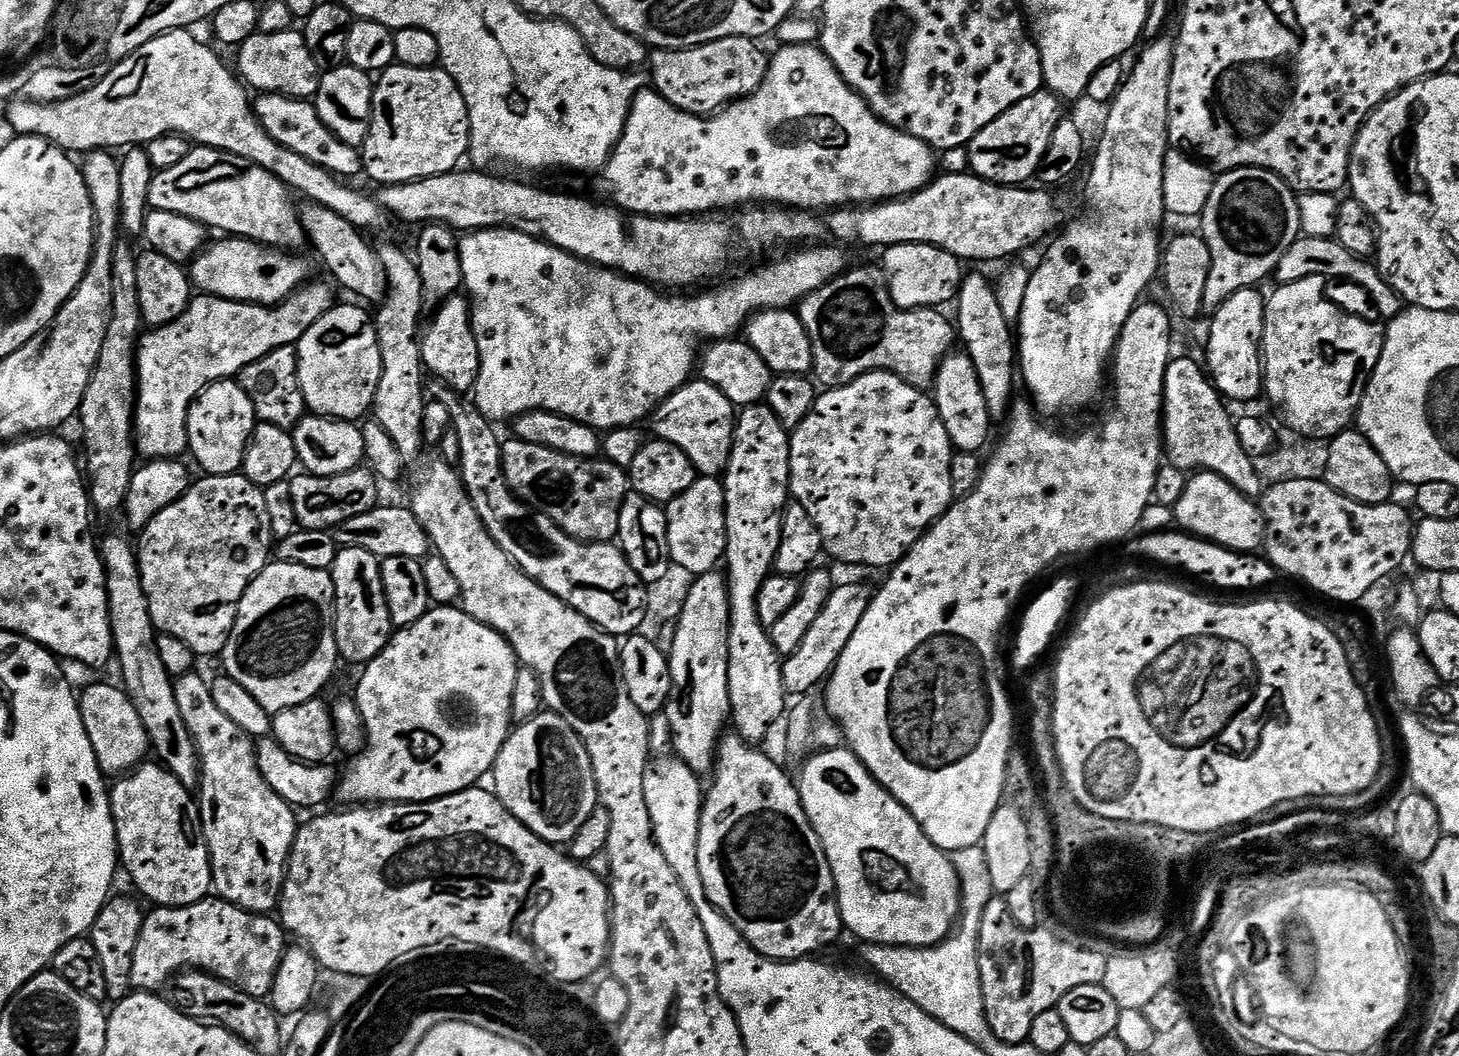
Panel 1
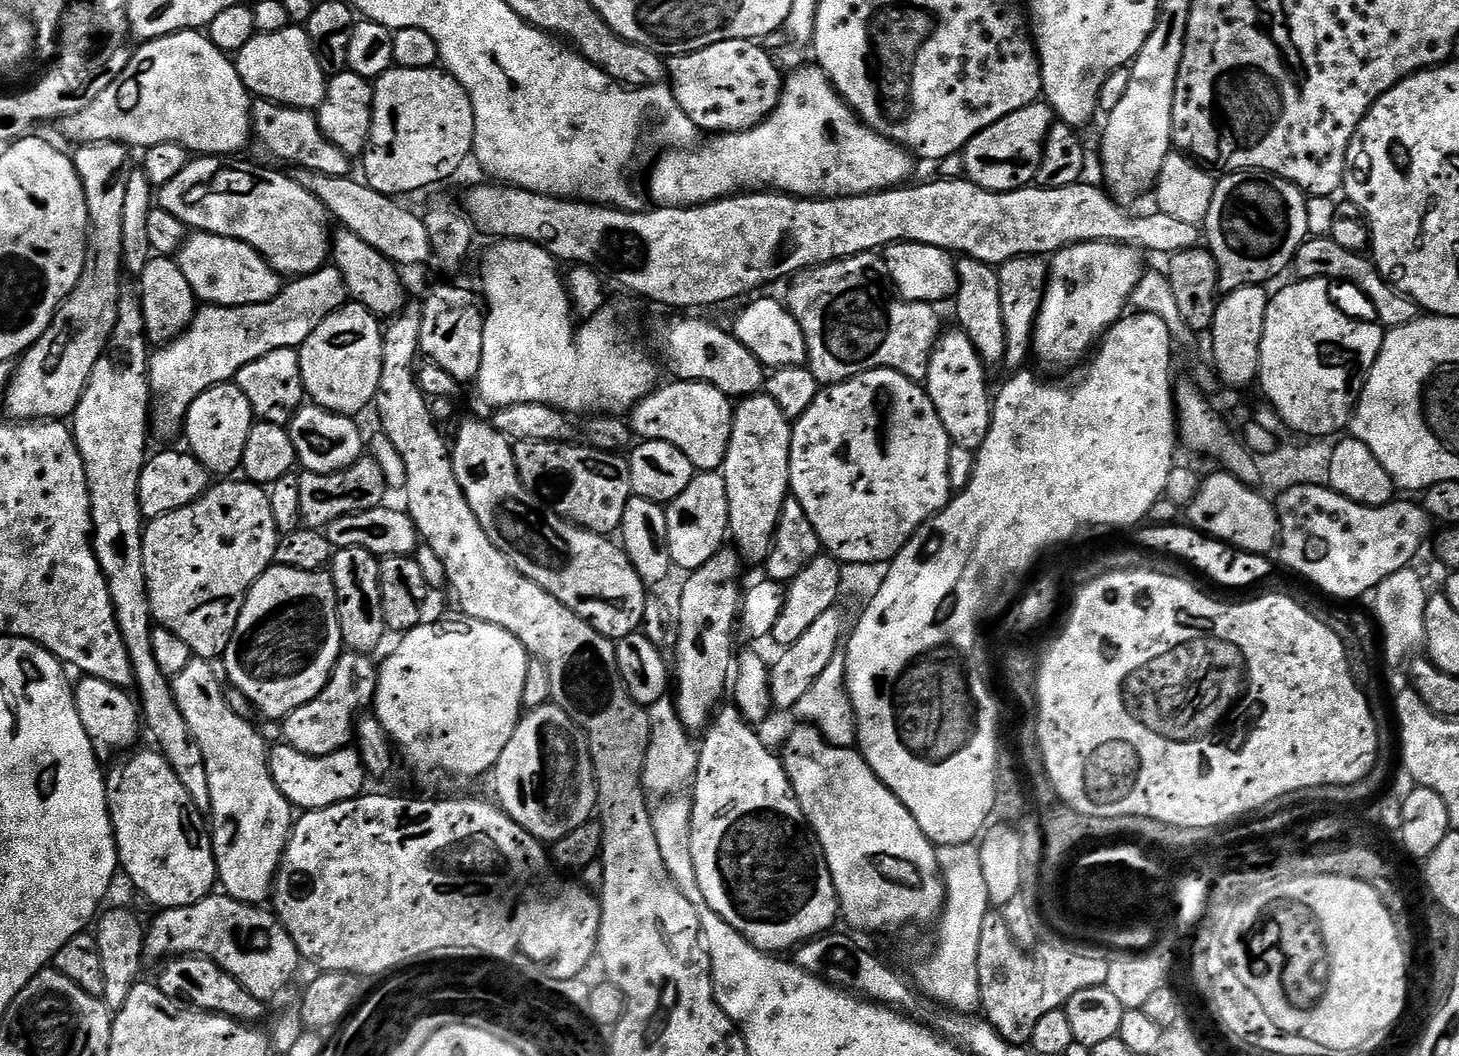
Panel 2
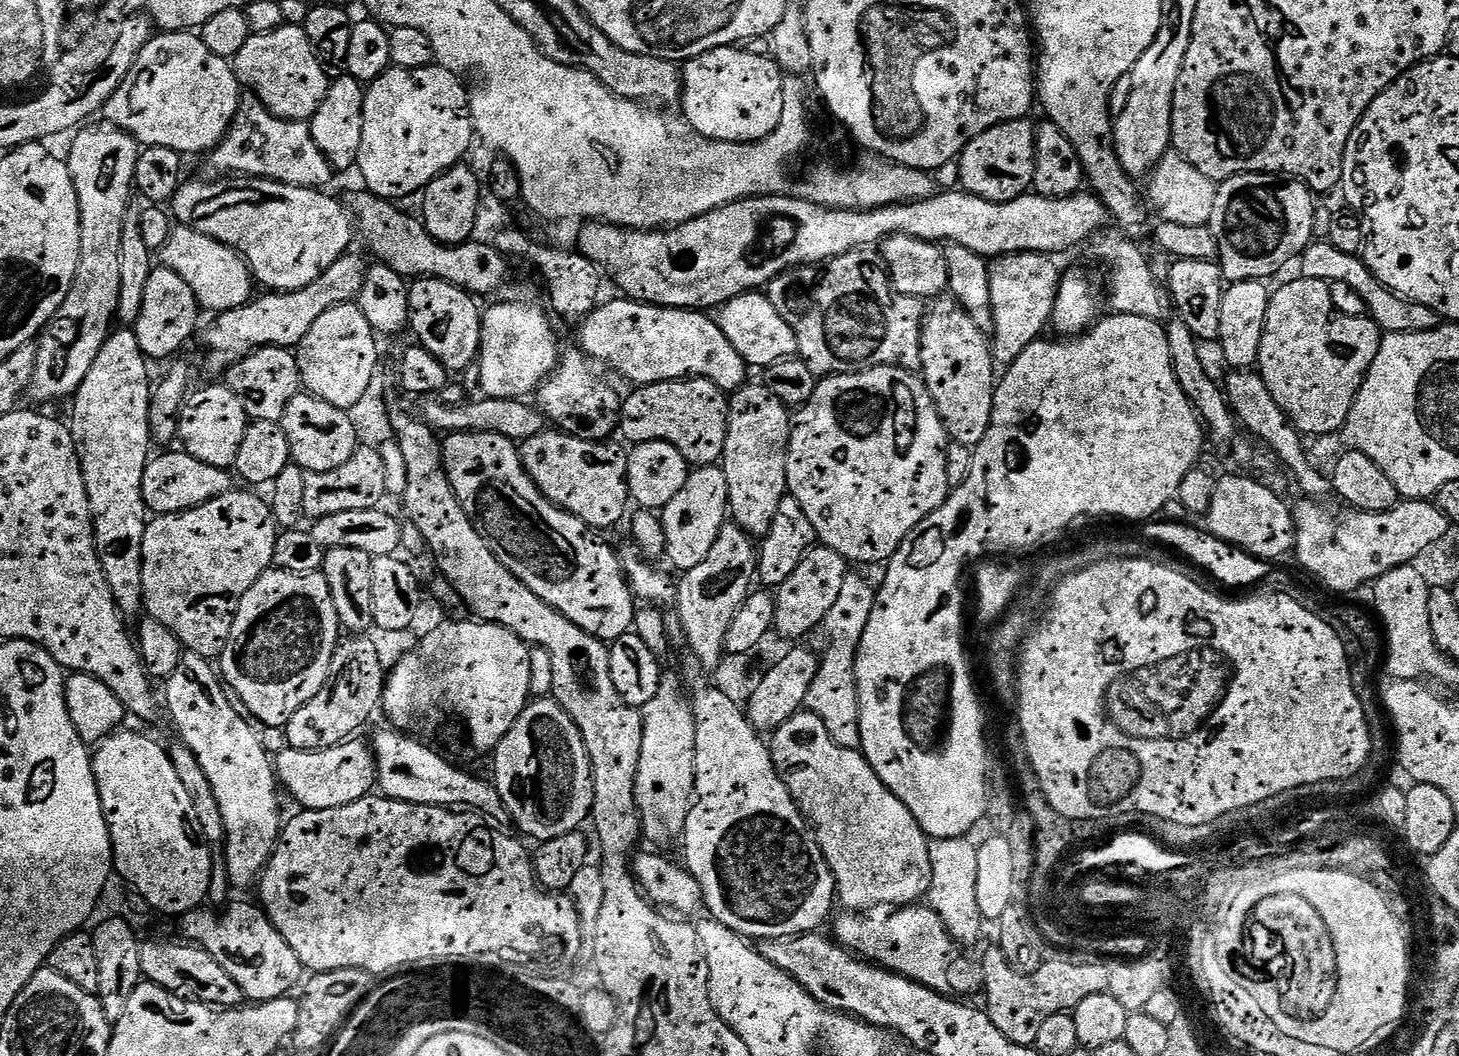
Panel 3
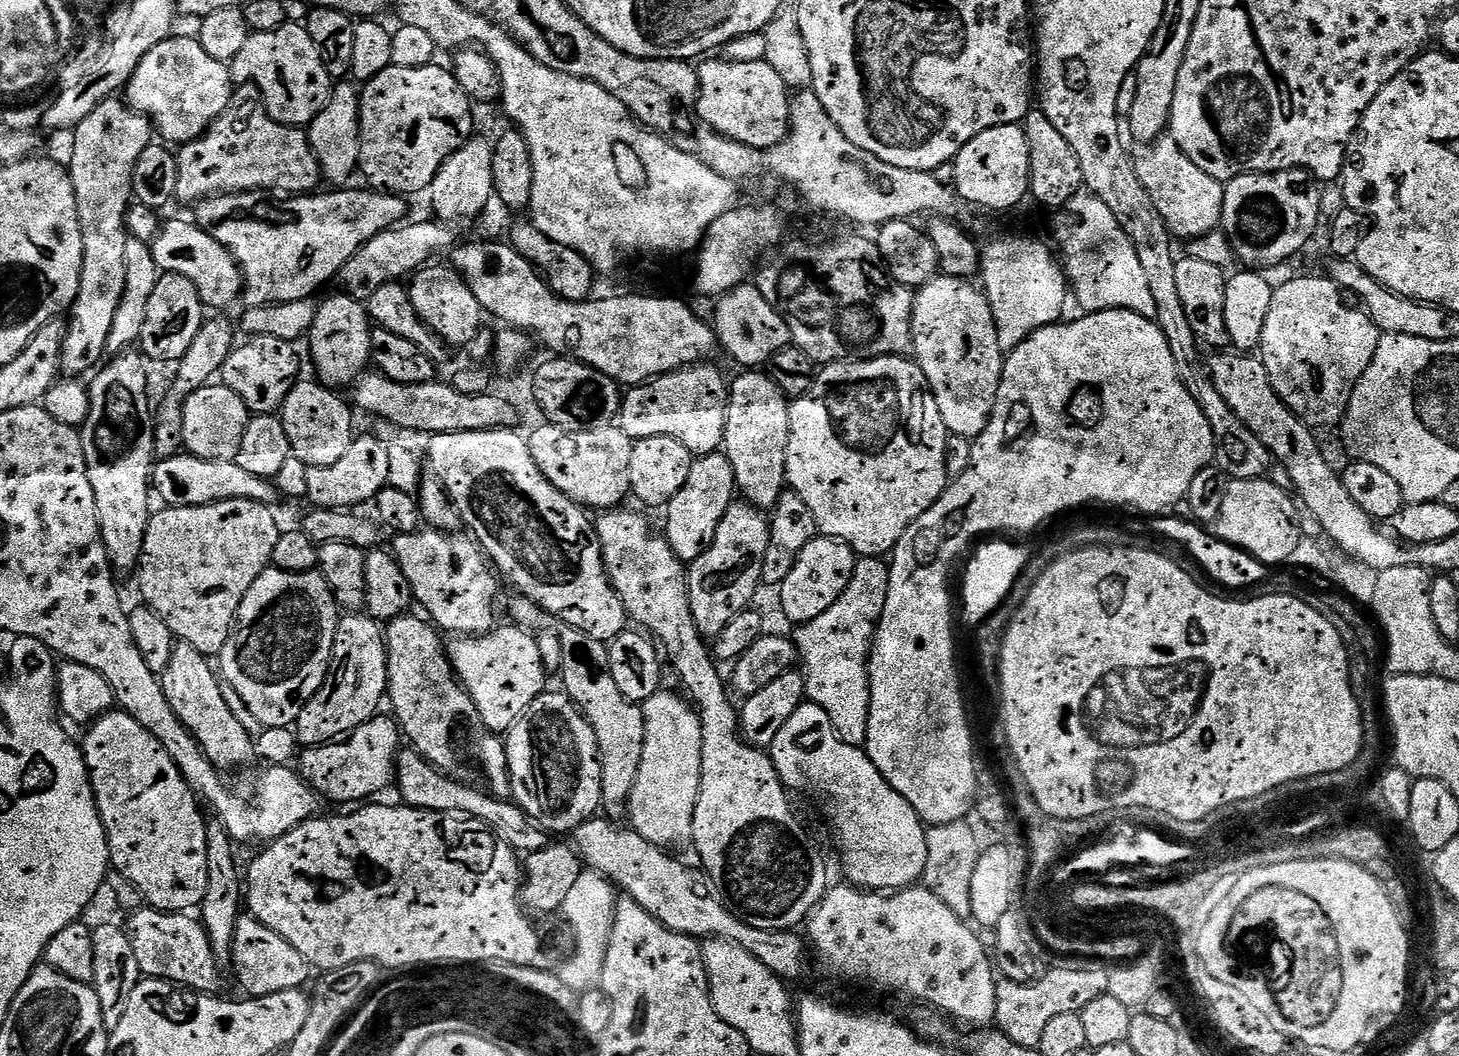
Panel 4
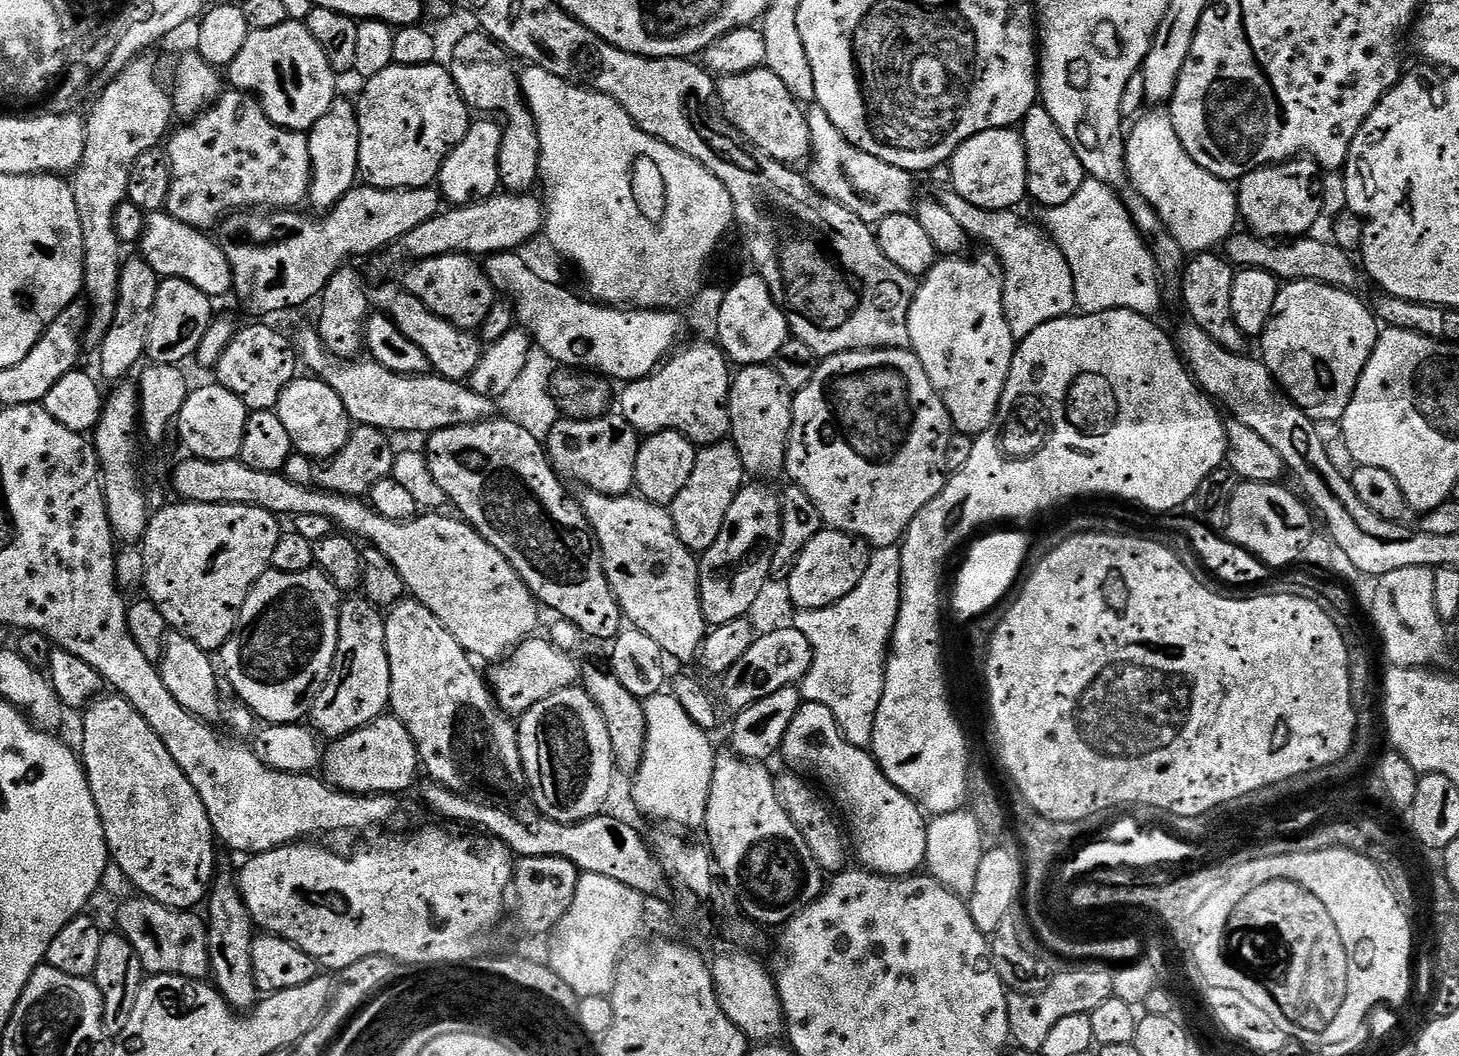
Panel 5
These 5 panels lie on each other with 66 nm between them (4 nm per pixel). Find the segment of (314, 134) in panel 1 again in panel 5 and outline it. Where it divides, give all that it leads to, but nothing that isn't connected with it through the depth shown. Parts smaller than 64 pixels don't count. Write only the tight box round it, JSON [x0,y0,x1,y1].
[167,90,312,230]

